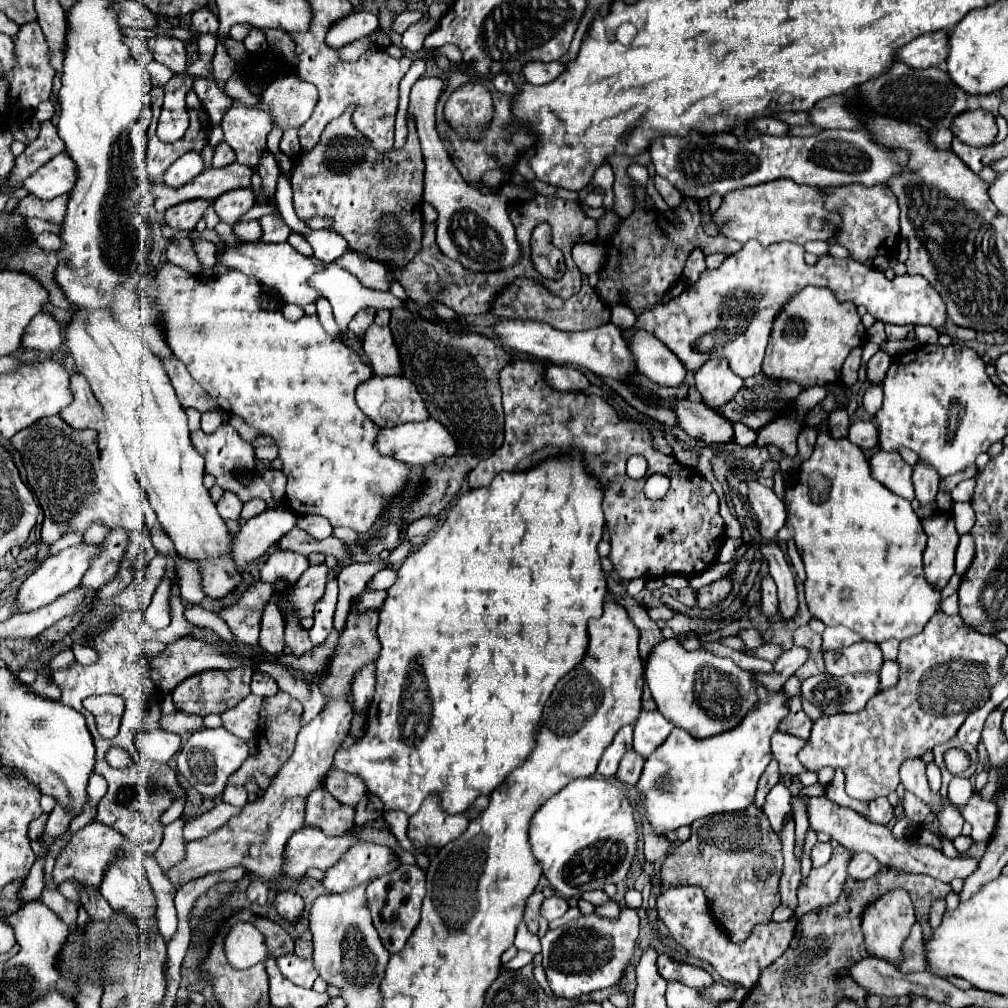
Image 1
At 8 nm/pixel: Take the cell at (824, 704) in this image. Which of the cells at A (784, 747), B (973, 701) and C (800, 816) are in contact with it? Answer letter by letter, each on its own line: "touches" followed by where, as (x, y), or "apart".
A: apart
B: touches (852, 712)
C: apart

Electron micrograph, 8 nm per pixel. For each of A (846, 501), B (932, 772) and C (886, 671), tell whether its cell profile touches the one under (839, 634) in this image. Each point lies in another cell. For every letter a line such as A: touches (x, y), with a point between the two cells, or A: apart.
A: touches (848, 628)
B: apart
C: apart

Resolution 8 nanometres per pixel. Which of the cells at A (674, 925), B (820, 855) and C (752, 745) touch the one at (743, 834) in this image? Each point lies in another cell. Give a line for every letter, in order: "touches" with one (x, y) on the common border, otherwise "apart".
A: touches (713, 913)
B: apart
C: touches (721, 812)

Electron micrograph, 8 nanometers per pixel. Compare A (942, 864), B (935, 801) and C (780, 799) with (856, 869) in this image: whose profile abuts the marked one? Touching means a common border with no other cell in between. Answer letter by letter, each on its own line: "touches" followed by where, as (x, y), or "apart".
A: touches (872, 856)
B: apart
C: apart

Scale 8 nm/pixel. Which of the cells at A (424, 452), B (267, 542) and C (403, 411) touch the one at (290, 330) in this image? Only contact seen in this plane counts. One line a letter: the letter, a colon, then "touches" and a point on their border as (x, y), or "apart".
A: touches (386, 455)
B: touches (291, 509)
C: touches (360, 408)

